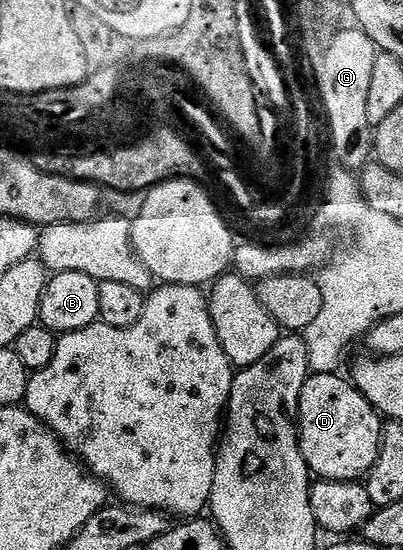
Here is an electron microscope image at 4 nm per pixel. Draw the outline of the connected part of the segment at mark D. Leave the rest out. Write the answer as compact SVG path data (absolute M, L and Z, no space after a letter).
M311 374L301 388L297 425L299 447L307 461L307 469L316 479L325 482L358 482L367 473L379 455L383 439L383 423L378 410L365 400L350 381L334 374Z

